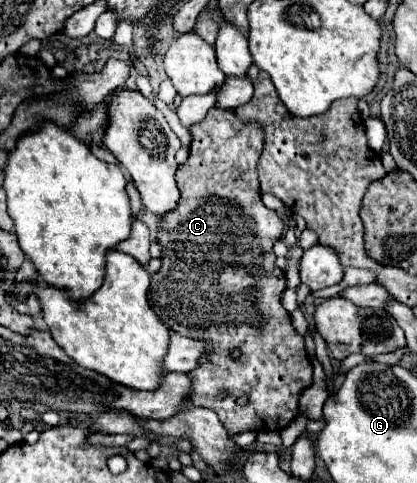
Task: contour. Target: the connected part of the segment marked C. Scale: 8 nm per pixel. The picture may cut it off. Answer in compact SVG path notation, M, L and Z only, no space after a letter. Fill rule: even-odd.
M212 107L208 111L208 115L204 117L204 121L192 125L190 131L192 131L190 157L176 171L176 181L178 181L178 189L180 189L180 203L172 213L166 213L166 217L162 217L160 227L158 227L158 243L162 245L164 255L162 255L160 271L152 275L150 289L148 289L148 301L150 301L150 307L156 311L156 315L162 317L162 321L166 321L166 325L172 331L188 335L188 337L198 337L198 339L214 345L214 351L208 357L202 357L200 365L194 371L190 371L192 391L194 391L194 395L190 399L192 405L208 407L208 409L216 411L216 415L226 425L226 431L230 435L236 435L242 431L282 431L300 413L298 399L300 399L300 393L312 385L312 363L310 363L306 349L304 349L304 337L292 327L290 315L280 303L280 295L286 289L286 277L284 277L284 271L276 265L276 255L272 253L272 245L282 237L284 223L274 211L264 207L264 203L260 199L260 183L258 183L258 173L256 173L256 163L258 163L260 153L264 149L264 129L262 129L262 125L258 125L258 121L242 121L234 115L234 111L222 111L222 109ZM234 349L240 351L240 359L230 357L230 351L234 351ZM224 389L228 391L228 395L218 397ZM240 395L248 397L248 405L244 405L244 407L236 405L236 399Z

